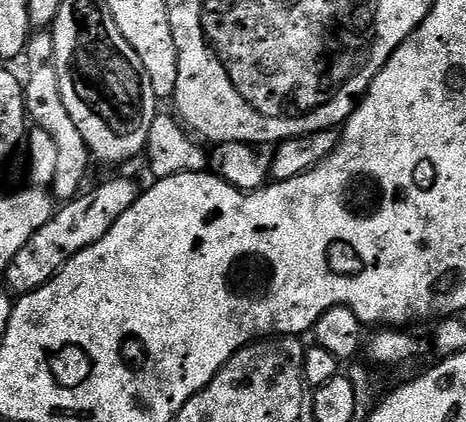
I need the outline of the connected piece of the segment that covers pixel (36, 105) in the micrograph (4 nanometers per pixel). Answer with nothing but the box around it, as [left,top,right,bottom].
[24,30,90,201]

